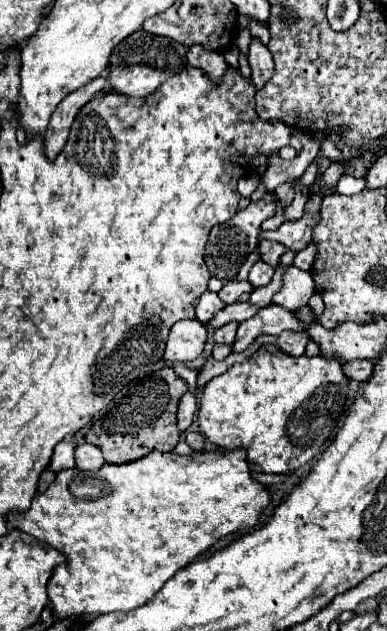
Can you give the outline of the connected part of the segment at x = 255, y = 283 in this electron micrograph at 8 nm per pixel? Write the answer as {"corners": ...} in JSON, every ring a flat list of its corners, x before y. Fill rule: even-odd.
{"corners":[[258,261,258,263,250,269,248,281,252,283,252,287,262,287,262,285,268,285,268,283,270,283,272,275,274,275,274,267,270,267,268,263]]}

